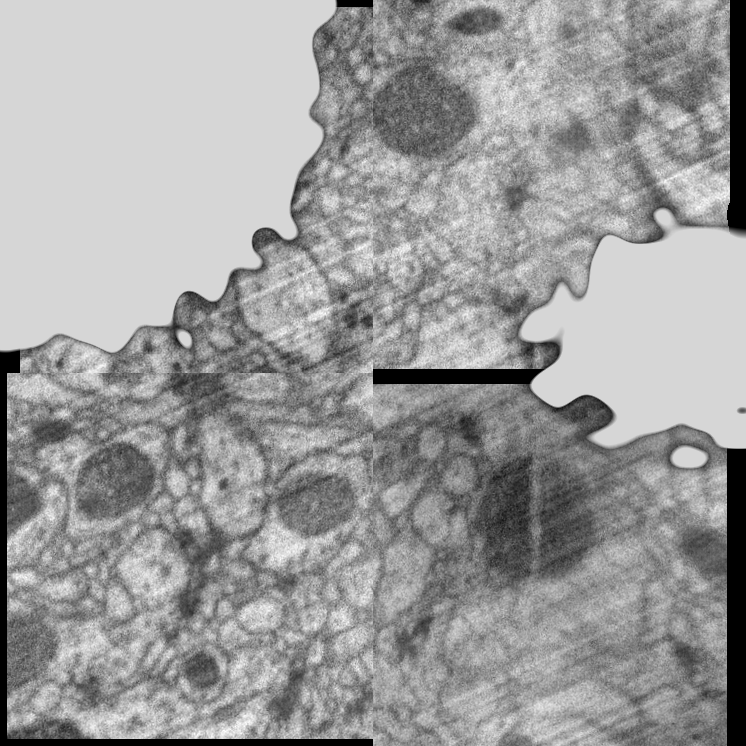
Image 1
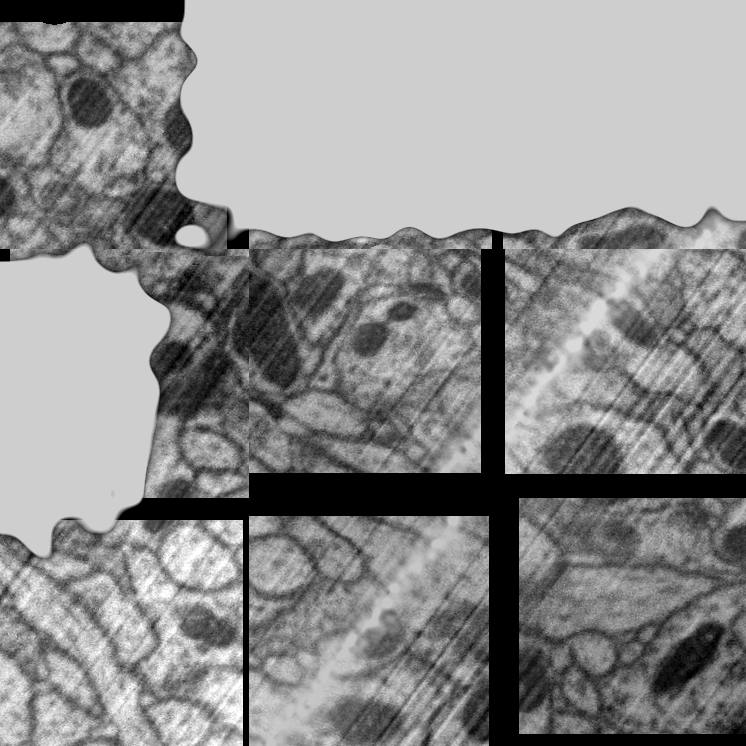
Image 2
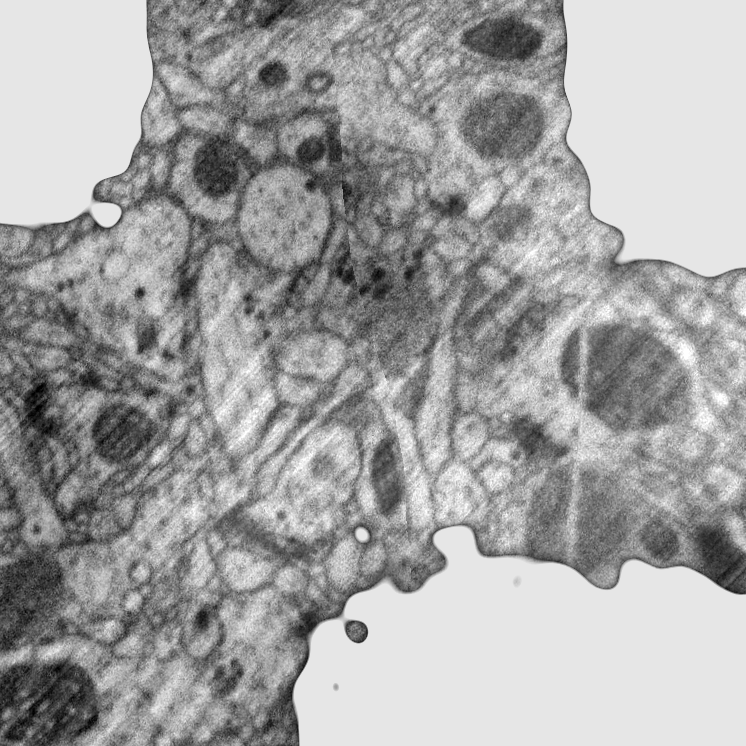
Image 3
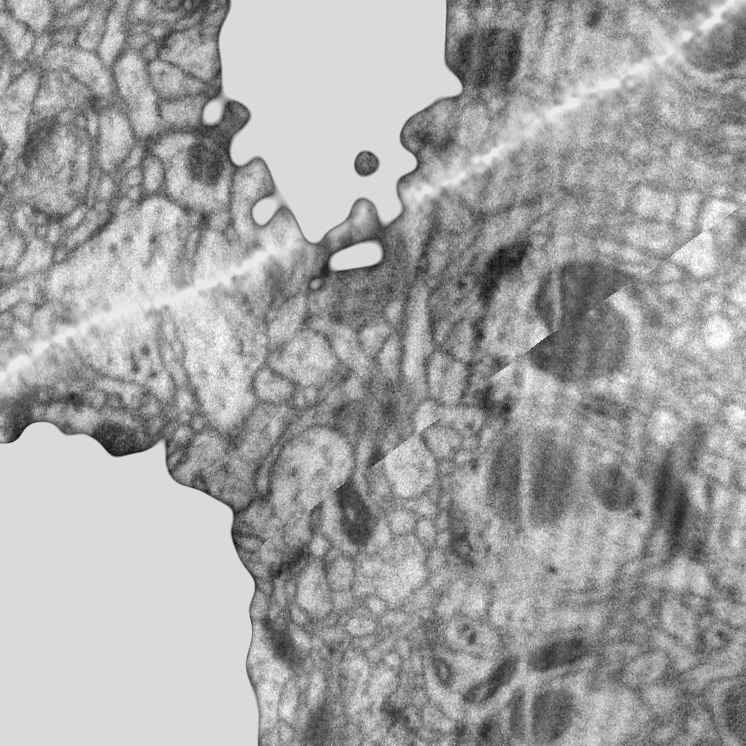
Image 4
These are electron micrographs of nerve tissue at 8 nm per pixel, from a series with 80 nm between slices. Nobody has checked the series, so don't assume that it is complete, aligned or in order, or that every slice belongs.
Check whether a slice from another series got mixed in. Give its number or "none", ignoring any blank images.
2

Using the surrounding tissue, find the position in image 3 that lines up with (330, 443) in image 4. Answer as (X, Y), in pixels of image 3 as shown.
(341, 447)

